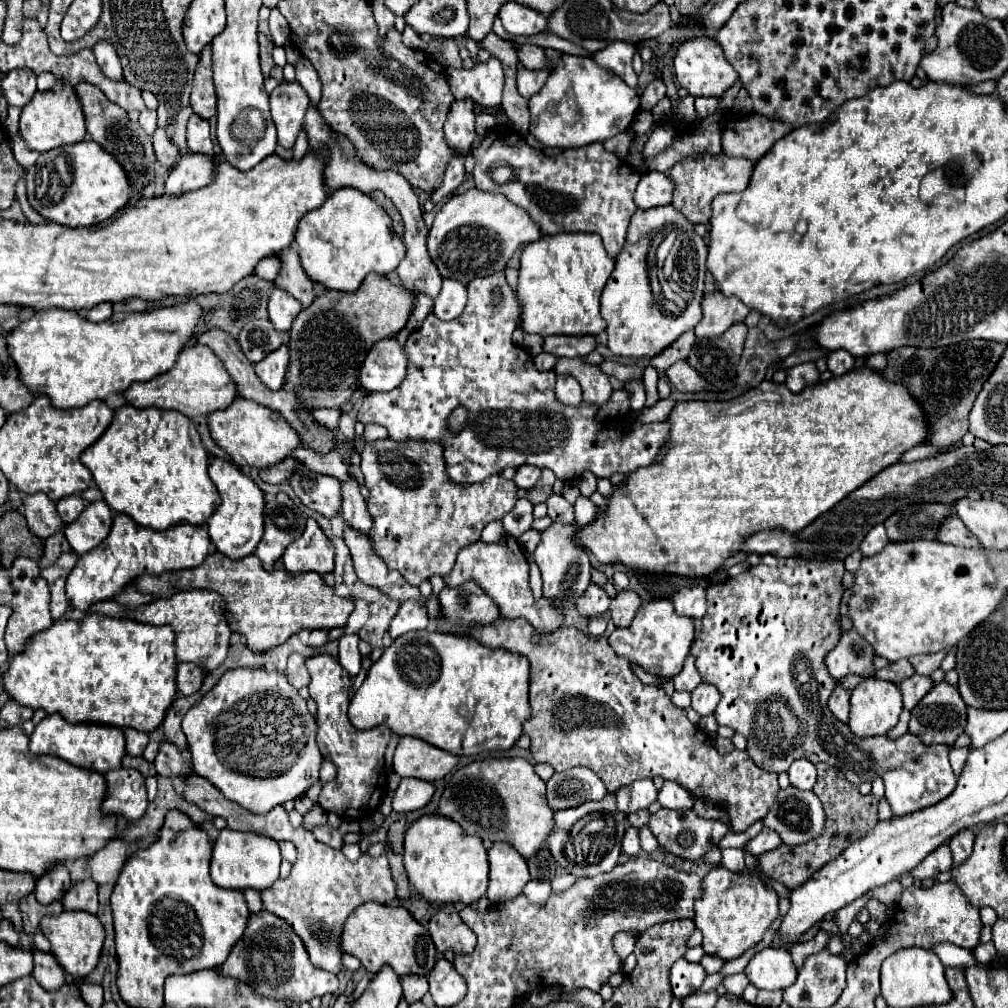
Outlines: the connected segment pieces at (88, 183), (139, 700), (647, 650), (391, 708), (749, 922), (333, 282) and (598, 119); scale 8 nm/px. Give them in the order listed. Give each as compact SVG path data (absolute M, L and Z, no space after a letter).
M92 139L40 153L38 161L26 171L26 189L28 189L30 205L46 221L54 221L66 227L98 225L110 219L116 211L120 211L130 199L130 183L124 169L118 165L118 161L110 153L104 153L104 149L100 149L100 145L96 145Z
M90 613L78 621L58 621L50 629L36 633L28 641L26 651L12 657L4 675L4 687L20 705L44 709L48 715L60 713L68 723L98 723L120 729L132 727L152 733L160 721L164 721L164 713L170 709L178 693L176 665L178 661L172 627L152 627L132 619Z
M658 599L644 603L638 609L632 625L628 629L614 629L608 641L618 655L640 665L644 671L656 677L674 677L690 653L690 645L694 641L694 623L688 617L676 615L670 599Z
M428 629L410 631L398 637L382 657L372 663L368 677L350 701L348 717L356 729L386 725L398 735L414 735L458 757L470 757L484 751L506 751L516 745L522 735L522 725L530 717L528 685L530 665L522 655L484 647L470 635L464 637Z
M714 867L702 879L702 885L702 897L694 905L694 925L702 931L702 949L708 955L724 961L738 959L762 939L770 923L778 917L778 895L760 881L758 873L736 875L724 867Z
M352 187L330 193L318 209L302 217L296 231L296 245L302 267L314 283L346 293L356 291L368 273L390 275L406 253L402 239L392 233L388 213Z
M562 55L552 69L544 89L536 93L530 101L532 125L530 133L544 147L584 147L596 141L606 141L622 131L626 131L640 107L638 91L628 87L616 73L596 65L594 59Z

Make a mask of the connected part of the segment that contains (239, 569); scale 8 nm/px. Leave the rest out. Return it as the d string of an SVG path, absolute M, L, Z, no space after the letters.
M212 553L196 569L168 571L162 575L142 575L136 579L136 587L154 599L162 599L188 589L212 589L220 593L230 611L230 627L246 639L250 651L268 651L282 645L290 635L302 629L344 627L348 615L354 611L350 597L338 597L332 587L324 583L318 573L288 573L288 569L264 571L256 555L244 559L228 559L222 553Z

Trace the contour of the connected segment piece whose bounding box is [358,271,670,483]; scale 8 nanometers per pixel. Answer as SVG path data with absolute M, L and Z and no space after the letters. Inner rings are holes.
M498 271L498 273L490 275L490 277L482 277L482 279L470 281L470 283L468 283L468 303L466 303L464 313L462 313L460 317L452 319L452 321L440 321L436 315L428 315L428 317L424 319L422 327L416 329L416 331L412 331L412 335L408 337L408 341L406 341L406 345L404 345L404 347L406 347L406 355L408 355L408 375L406 375L406 379L402 381L400 387L396 387L396 389L392 389L392 391L386 391L386 393L368 393L368 395L364 397L364 401L362 401L360 411L358 411L358 421L360 421L360 423L378 423L378 425L386 427L386 429L388 429L388 435L390 435L394 441L420 439L420 437L426 437L426 439L442 439L442 443L444 443L446 473L448 473L448 477L450 477L454 483L478 483L478 481L484 481L484 479L490 477L490 475L502 473L506 467L518 469L518 467L522 467L522 465L534 465L534 467L540 467L540 469L552 469L554 475L556 475L556 479L560 479L560 481L574 481L574 479L578 479L584 471L592 471L592 473L594 473L596 477L600 477L600 479L602 479L602 477L610 479L612 473L632 473L632 471L636 471L636 469L640 469L640 467L652 465L652 463L656 461L656 457L660 455L662 447L666 445L668 437L670 437L670 425L668 425L668 421L664 419L664 421L658 421L658 423L636 423L636 425L634 425L634 421L628 419L628 417L616 417L614 421L612 421L612 419L606 419L606 421L600 421L600 423L598 423L598 419L596 419L596 415L598 415L596 405L584 405L584 401L582 401L580 405L572 407L572 405L560 403L560 401L556 399L556 395L554 395L554 401L552 401L552 385L554 385L554 381L556 381L556 373L554 373L554 371L538 371L538 369L532 365L532 357L526 353L526 349L514 345L512 333L514 333L514 329L518 327L518 319L520 319L520 317L518 317L518 305L516 305L514 293L510 291L510 287L508 287L508 283L506 283L504 271ZM496 287L498 287L500 297L502 297L498 305L494 303L494 297L492 297L492 291L494 291ZM460 405L470 411L468 427L466 427L462 433L452 435L452 433L446 431L446 419L448 419L450 411L456 409L456 407L460 407Z

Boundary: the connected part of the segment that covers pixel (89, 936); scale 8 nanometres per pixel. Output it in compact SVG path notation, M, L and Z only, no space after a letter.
M62 911L56 917L44 917L40 923L40 931L50 941L50 945L52 945L50 951L56 957L56 961L72 977L84 979L98 965L100 951L104 945L104 927L96 915L90 915L84 911Z

